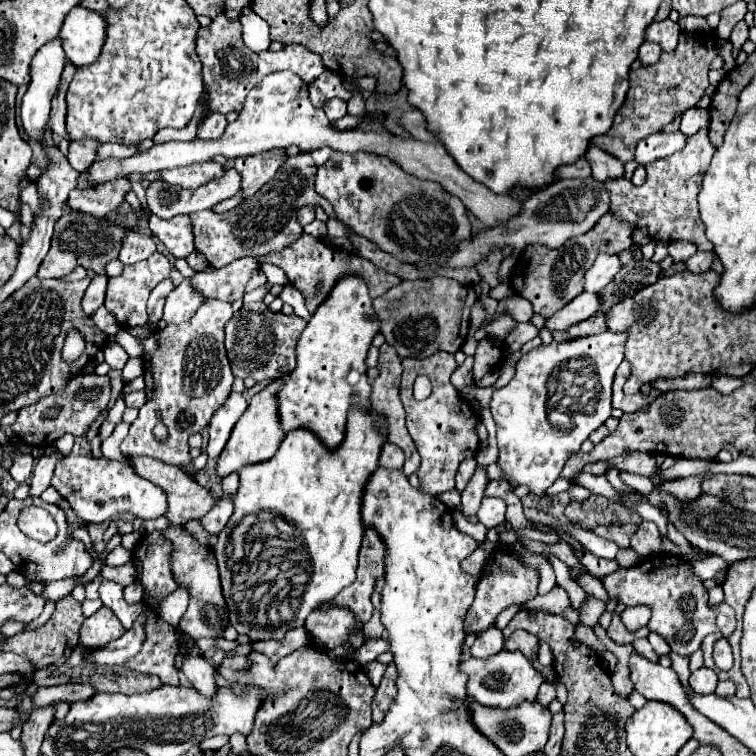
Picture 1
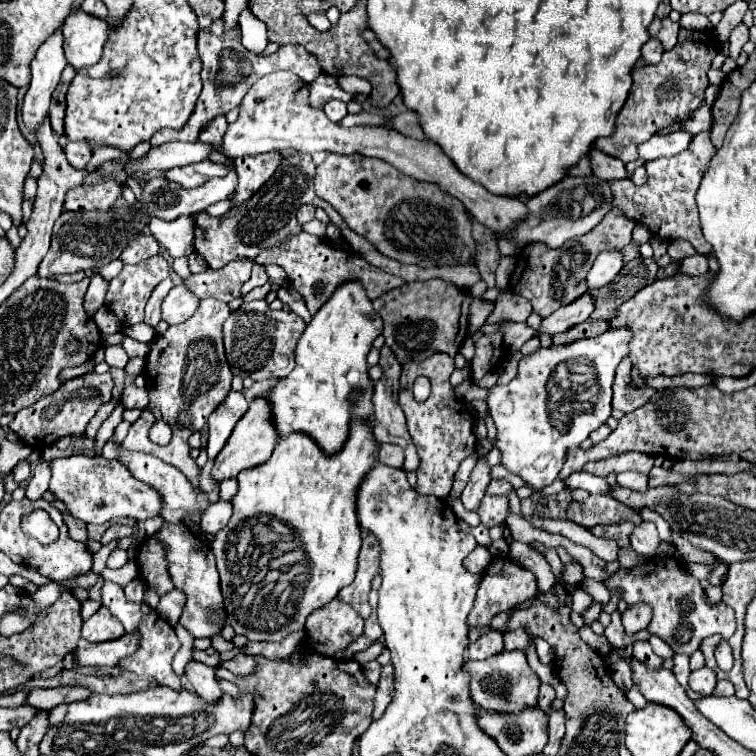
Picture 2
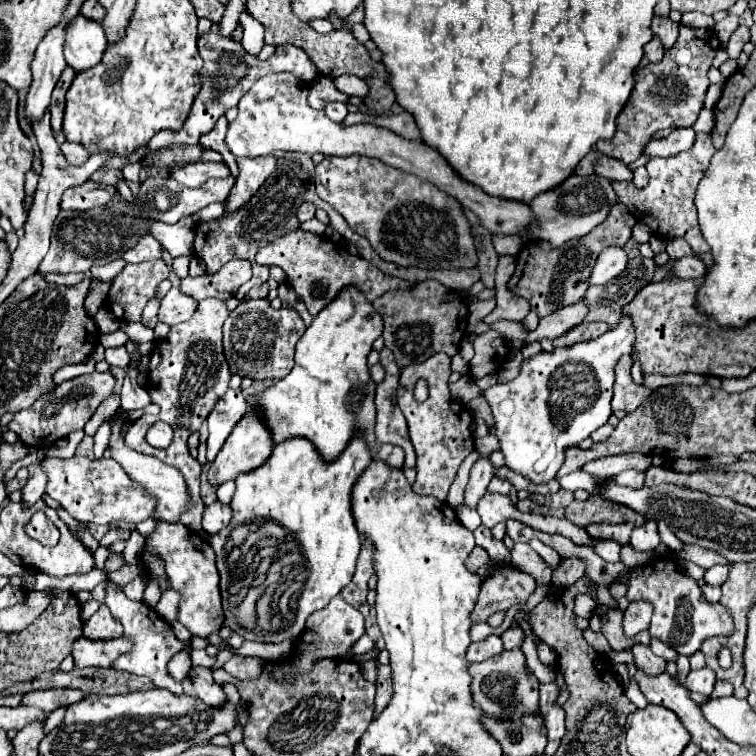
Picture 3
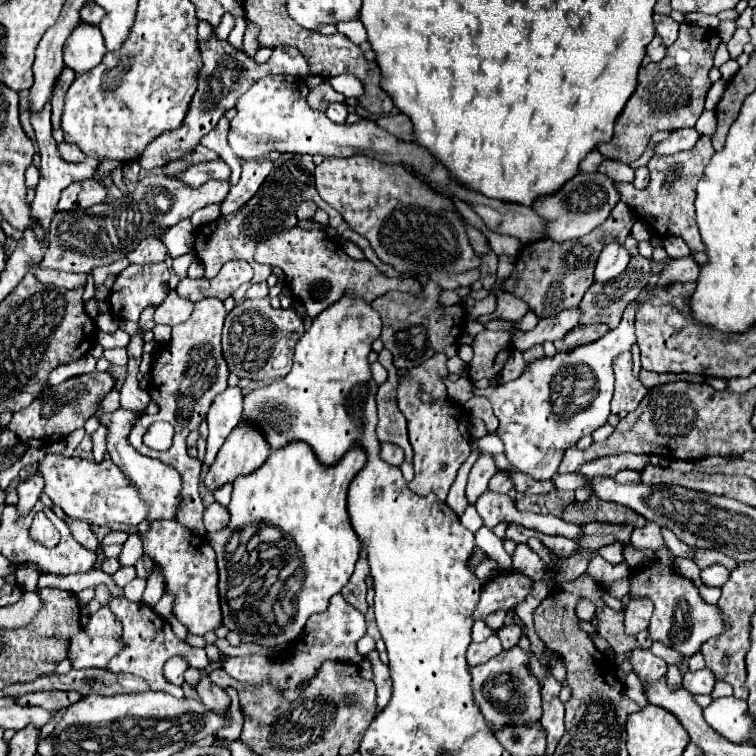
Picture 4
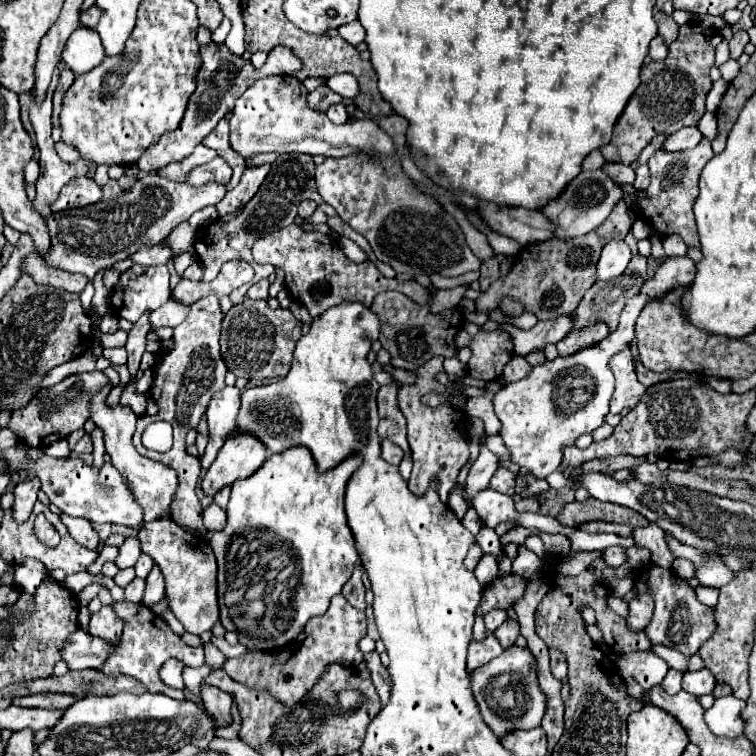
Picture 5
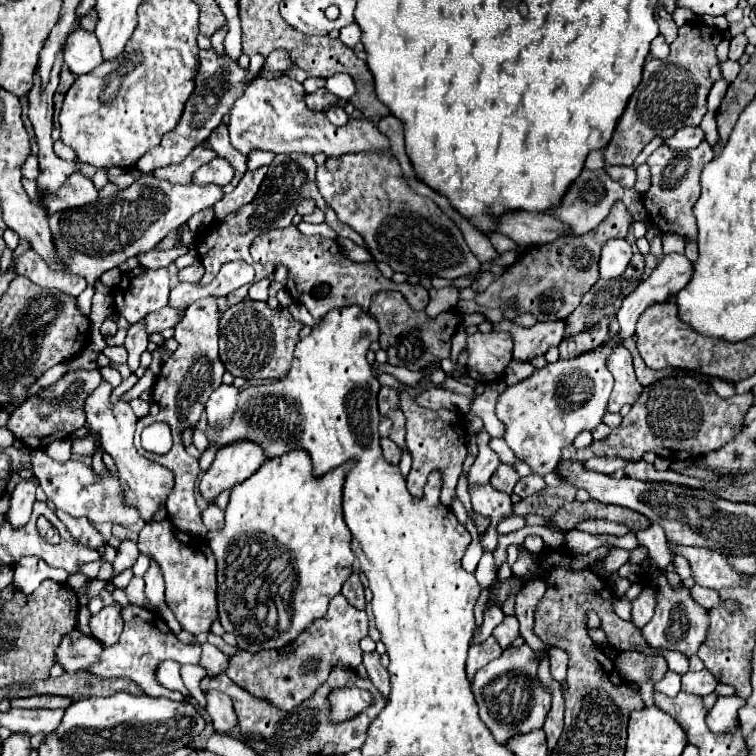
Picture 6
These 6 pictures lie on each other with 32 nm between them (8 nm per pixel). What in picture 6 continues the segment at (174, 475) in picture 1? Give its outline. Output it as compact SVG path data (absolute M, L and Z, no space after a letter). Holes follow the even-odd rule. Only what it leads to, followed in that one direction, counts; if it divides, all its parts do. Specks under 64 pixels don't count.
M102 380L102 384L92 394L88 394L88 398L84 402L86 426L74 432L74 436L71 436L70 439L73 442L86 435L94 436L96 434L98 436L102 448L116 462L116 468L120 472L120 484L124 484L124 496L128 496L128 504L136 504L136 510L140 512L142 520L150 520L156 514L158 504L166 502L166 496L172 490L172 472L162 468L156 462L146 460L144 456L140 456L136 452L132 438L134 438L134 428L136 428L138 418L134 416L130 404L112 402L110 394L112 394L112 386L106 380Z

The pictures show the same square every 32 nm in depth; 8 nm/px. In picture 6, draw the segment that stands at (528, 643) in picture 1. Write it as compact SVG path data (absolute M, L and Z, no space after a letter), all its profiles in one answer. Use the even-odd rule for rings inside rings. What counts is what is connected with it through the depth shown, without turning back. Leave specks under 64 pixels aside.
M504 616L504 620L494 628L492 634L502 648L508 648L514 638L518 638L518 620L516 616Z

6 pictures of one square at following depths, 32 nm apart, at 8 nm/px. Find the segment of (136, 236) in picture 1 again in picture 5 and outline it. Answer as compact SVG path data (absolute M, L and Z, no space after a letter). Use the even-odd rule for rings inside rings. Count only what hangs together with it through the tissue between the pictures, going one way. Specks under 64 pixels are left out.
M152 246L152 248L142 248L138 254L132 254L132 260L136 260L142 266L156 266L156 264L166 264L168 260L174 258L174 252L164 246Z

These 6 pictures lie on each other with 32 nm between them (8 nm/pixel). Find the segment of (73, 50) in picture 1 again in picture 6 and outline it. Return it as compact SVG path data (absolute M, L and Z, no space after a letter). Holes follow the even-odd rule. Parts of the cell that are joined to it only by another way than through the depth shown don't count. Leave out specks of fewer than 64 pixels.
M78 28L74 34L70 34L64 48L64 62L74 76L92 72L98 64L102 64L100 44L94 32Z

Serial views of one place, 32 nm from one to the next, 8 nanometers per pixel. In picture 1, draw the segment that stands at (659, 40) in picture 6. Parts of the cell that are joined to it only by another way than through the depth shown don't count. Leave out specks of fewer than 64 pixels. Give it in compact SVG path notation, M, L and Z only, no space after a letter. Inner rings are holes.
M644 42L640 46L640 54L638 54L638 60L648 66L648 64L654 64L660 60L660 54L662 54L662 48L656 44L656 42Z

